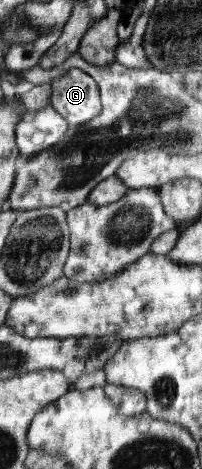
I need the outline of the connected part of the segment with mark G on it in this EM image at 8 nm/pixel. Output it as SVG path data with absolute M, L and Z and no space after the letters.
M70 68L50 82L50 105L68 128L85 125L100 114L100 93L96 82L79 69Z

